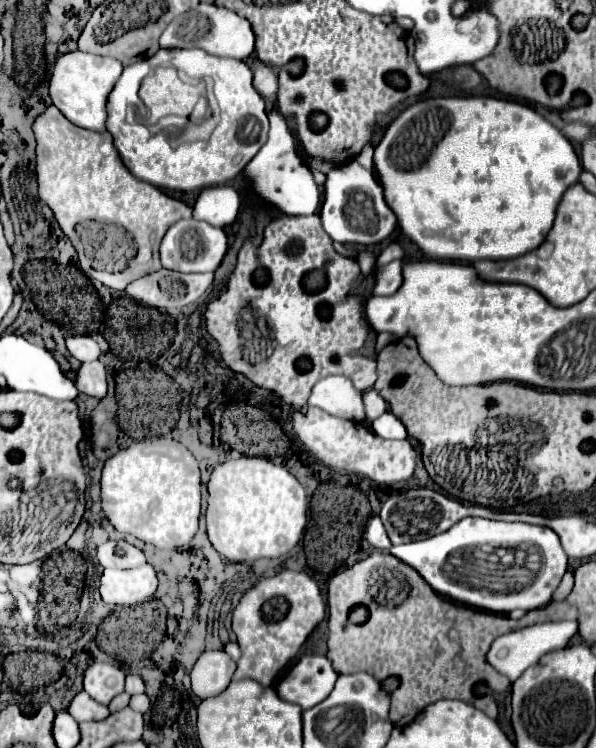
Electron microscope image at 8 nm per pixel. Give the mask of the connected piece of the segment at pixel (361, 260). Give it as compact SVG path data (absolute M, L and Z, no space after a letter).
M363 251L358 255L356 260L361 270L361 276L366 274L364 277L367 277L370 274L374 267L375 259L374 254L367 251Z

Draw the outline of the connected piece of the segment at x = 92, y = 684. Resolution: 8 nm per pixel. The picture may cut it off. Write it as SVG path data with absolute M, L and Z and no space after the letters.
M90 662L84 670L84 690L100 704L108 704L124 690L124 670L108 662Z

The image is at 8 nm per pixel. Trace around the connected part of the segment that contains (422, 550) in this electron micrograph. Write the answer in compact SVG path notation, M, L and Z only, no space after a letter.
M486 518L460 520L450 530L438 536L408 542L402 546L392 546L390 554L410 564L418 574L424 576L424 580L438 594L444 594L456 602L488 610L494 614L508 614L516 608L520 610L544 608L552 600L552 594L568 568L568 556L558 540L558 534L554 534L550 528L532 526L524 522L496 522Z

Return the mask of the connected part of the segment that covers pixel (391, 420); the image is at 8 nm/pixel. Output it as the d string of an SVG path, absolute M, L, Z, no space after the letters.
M384 412L380 418L372 420L372 422L370 422L370 428L372 428L378 436L390 438L390 440L402 440L402 438L408 436L404 424L402 424L392 412Z

